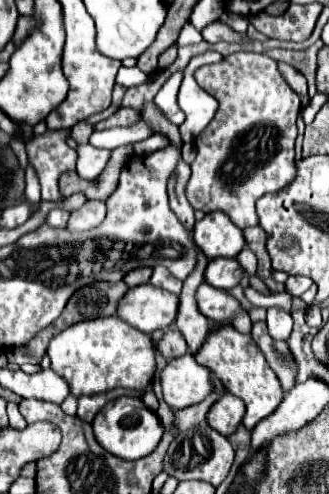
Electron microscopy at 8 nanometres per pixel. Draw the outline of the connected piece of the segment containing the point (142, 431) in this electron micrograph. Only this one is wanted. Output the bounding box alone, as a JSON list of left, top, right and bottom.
[91,396,163,460]

